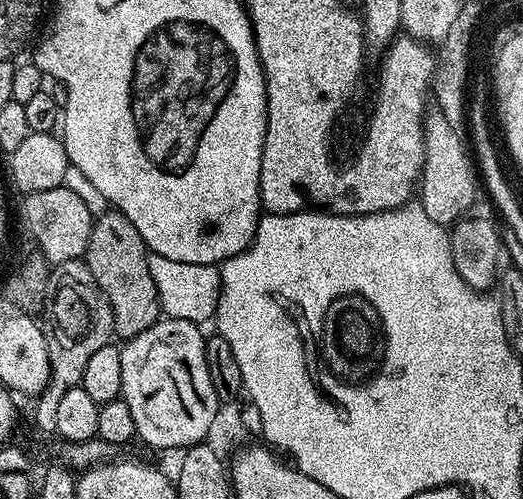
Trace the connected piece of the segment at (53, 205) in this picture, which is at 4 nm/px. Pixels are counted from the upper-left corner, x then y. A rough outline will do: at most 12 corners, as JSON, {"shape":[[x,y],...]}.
{"shape":[[63,185],[20,206],[49,263],[84,257],[94,215]]}

